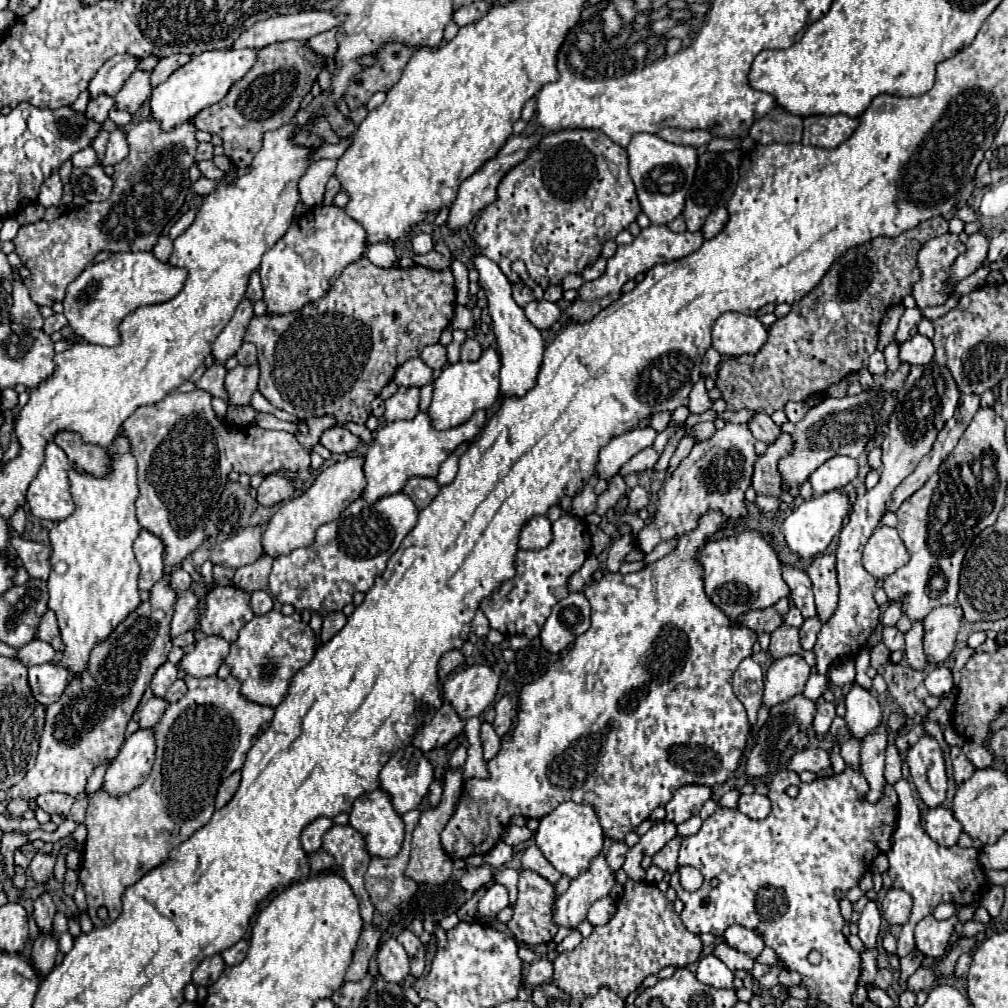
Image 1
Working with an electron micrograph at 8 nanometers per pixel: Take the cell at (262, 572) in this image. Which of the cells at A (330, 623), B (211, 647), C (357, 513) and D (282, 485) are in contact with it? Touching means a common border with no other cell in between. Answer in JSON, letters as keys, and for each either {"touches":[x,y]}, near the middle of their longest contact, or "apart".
{"A":"apart","B":"apart","C":{"touches":[269,575]},"D":"apart"}

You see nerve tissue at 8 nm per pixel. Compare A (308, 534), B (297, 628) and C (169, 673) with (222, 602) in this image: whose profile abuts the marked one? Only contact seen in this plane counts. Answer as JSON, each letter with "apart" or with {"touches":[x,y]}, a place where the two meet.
{"A":"apart","B":{"touches":[240,629]},"C":"apart"}

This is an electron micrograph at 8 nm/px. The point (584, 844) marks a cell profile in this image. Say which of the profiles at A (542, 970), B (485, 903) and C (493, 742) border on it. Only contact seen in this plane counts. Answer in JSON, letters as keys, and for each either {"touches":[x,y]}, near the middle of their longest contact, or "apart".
{"A":"apart","B":"apart","C":"apart"}

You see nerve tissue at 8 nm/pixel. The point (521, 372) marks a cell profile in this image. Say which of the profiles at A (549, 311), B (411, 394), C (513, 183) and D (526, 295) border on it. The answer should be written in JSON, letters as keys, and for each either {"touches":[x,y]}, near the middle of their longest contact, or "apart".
{"A":{"touches":[532,322]},"B":"apart","C":{"touches":[496,265]},"D":{"touches":[514,299]}}

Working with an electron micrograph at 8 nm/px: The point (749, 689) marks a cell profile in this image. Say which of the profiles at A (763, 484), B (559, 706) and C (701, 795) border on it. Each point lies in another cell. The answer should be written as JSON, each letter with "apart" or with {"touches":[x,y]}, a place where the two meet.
{"A":"apart","B":{"touches":[736,695]},"C":"apart"}

